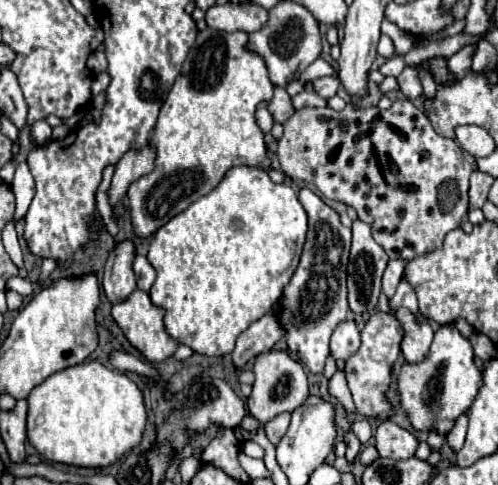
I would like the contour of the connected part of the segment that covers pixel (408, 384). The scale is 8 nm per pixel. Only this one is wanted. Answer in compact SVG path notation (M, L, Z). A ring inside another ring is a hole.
M441 325L421 363L403 363L397 375L399 405L405 411L413 431L437 431L447 435L459 415L467 413L481 389L481 371L473 363L471 343L453 327Z

